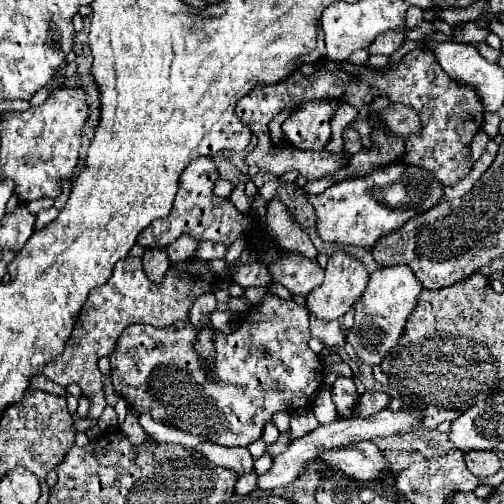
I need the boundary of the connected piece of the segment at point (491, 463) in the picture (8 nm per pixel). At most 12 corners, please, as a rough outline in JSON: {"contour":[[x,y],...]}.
{"contour":[[494,451],[464,453],[468,469],[486,479],[500,471]]}

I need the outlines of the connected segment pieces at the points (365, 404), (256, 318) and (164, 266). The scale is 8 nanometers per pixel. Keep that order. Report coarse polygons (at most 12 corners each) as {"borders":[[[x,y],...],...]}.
{"borders":[[[366,391],[352,409],[354,417],[386,409],[390,395],[384,391]],[[276,295],[212,363],[190,321],[130,325],[110,353],[136,413],[248,447],[310,405],[308,309]],[[148,249],[142,267],[150,281],[162,283],[170,267],[164,249]]]}

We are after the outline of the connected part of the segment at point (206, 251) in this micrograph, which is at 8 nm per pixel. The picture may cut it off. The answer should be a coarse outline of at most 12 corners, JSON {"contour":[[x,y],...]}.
{"contour":[[200,243],[196,257],[202,261],[224,259],[226,247]]}

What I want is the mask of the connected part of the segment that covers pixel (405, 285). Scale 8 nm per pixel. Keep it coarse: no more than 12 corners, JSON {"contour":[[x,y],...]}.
{"contour":[[380,267],[354,303],[346,341],[376,367],[404,335],[420,281]]}

